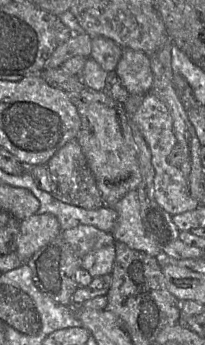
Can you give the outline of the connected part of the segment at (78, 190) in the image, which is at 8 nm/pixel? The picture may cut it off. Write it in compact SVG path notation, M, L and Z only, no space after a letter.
M77 140L69 141L60 148L47 162L46 167L52 181L51 194L59 201L92 210L103 206L100 191L93 173Z

